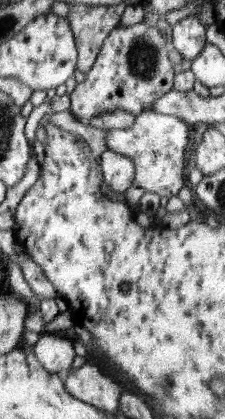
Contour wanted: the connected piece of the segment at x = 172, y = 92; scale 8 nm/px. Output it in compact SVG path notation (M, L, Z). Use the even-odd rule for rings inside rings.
M171 88L155 102L152 110L156 113L180 118L193 126L206 121L204 98L193 89L177 91L177 89Z

